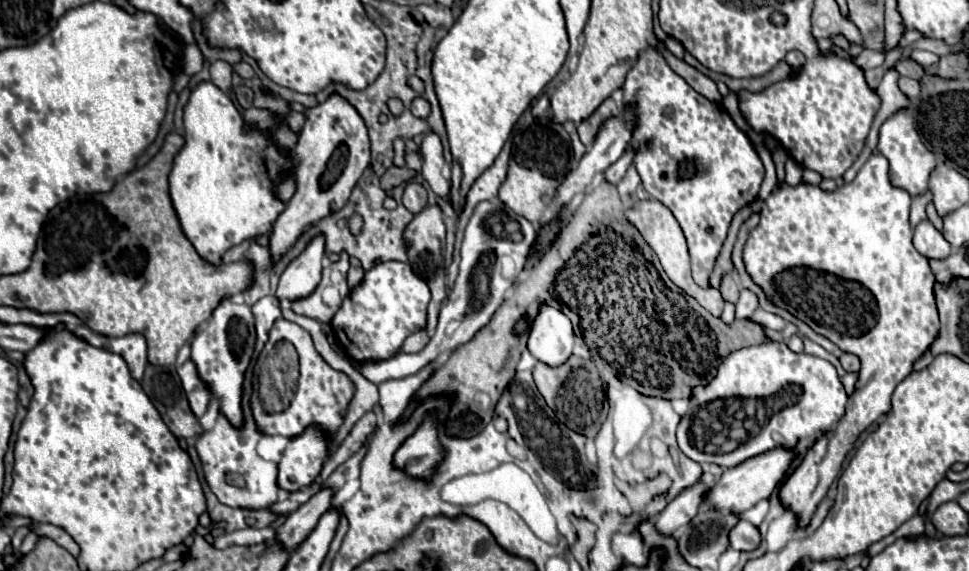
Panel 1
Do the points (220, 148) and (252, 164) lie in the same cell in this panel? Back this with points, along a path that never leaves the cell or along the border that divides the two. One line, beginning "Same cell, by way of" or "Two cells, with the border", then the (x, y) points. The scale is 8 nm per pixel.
Same cell, by way of (239, 150)

